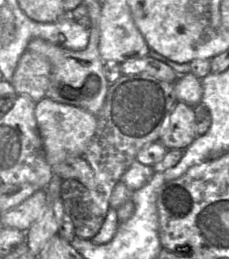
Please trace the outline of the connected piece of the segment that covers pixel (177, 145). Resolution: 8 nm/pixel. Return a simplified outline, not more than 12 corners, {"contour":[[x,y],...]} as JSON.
{"contour":[[178,102],[162,132],[168,150],[196,139],[194,107]]}

